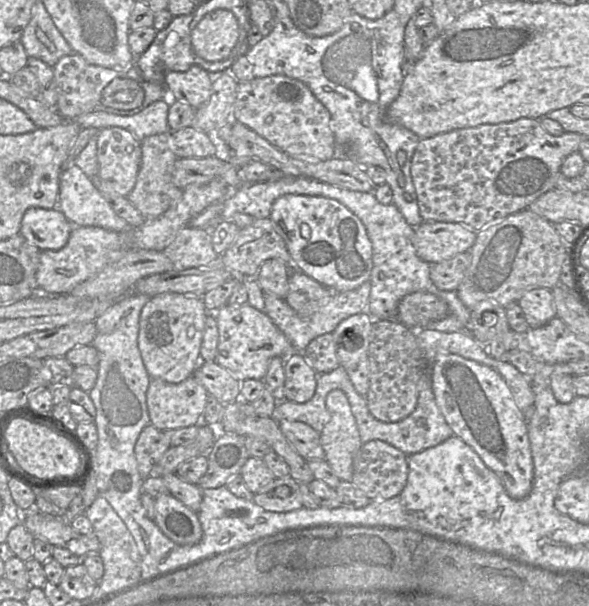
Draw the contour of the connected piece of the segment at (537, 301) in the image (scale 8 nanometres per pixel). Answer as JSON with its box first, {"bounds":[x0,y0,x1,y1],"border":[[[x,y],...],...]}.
{"bounds":[518,288,556,328],"border":[[[538,288],[528,291],[518,301],[530,328],[539,328],[556,317],[552,290]]]}

